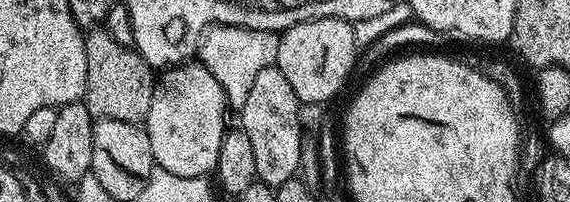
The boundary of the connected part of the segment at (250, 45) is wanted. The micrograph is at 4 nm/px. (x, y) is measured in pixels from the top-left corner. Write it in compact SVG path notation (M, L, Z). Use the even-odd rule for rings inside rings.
M214 24L205 29L195 56L204 68L211 70L215 82L223 86L228 107L239 110L243 102L247 102L247 94L251 91L251 85L255 83L255 77L261 71L276 65L280 41L281 37L276 32Z

